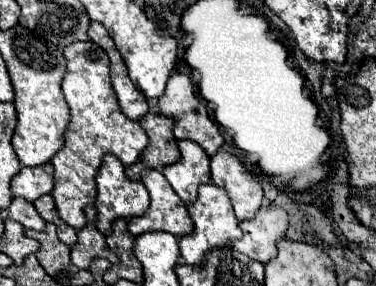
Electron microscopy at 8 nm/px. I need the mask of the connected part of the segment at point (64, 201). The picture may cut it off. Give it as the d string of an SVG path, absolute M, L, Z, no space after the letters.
M75 41L63 49L63 55L67 57L63 93L71 109L71 123L63 149L51 159L55 167L55 187L51 195L55 197L61 219L75 229L83 229L87 225L85 207L93 205L97 199L95 175L103 157L115 155L123 165L129 167L147 147L147 135L137 121L131 121L121 113L109 81L109 57L99 45L93 41Z

